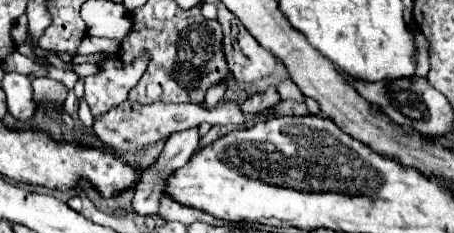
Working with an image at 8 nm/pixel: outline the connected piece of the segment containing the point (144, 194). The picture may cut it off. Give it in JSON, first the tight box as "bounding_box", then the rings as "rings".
{"bounding_box":[132,128,200,216],"rings":[[[196,128],[186,130],[186,132],[176,132],[168,138],[158,160],[154,164],[150,164],[140,176],[140,182],[136,186],[136,196],[132,200],[134,212],[138,212],[142,216],[150,216],[150,214],[158,212],[160,198],[164,194],[164,186],[166,186],[168,178],[178,168],[186,166],[186,162],[192,158],[192,154],[198,146],[198,140],[200,140],[200,136],[198,136]]]}

